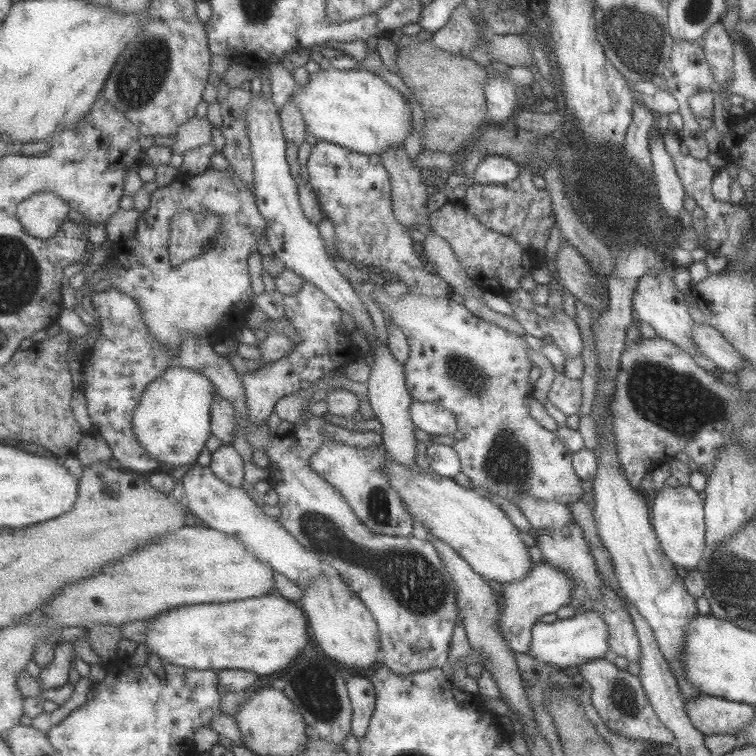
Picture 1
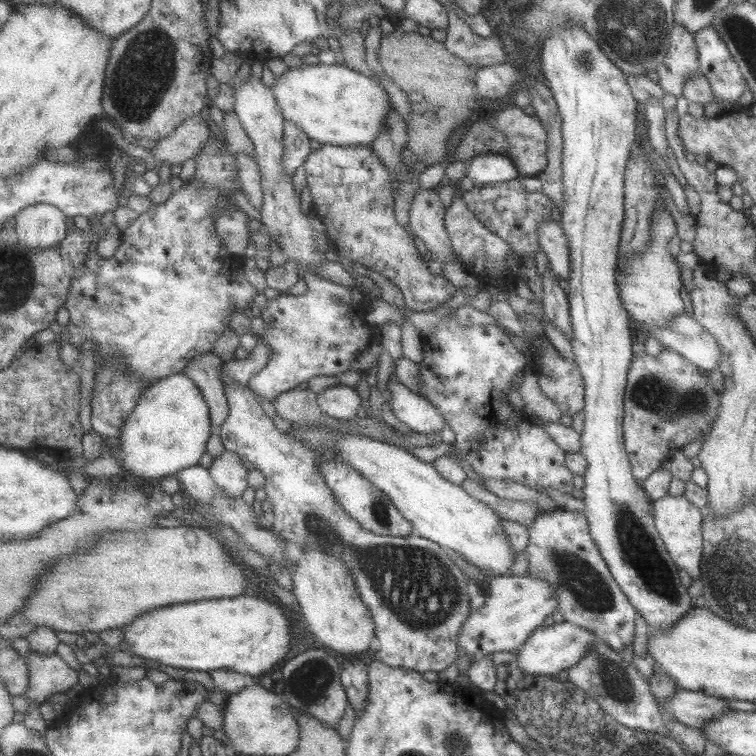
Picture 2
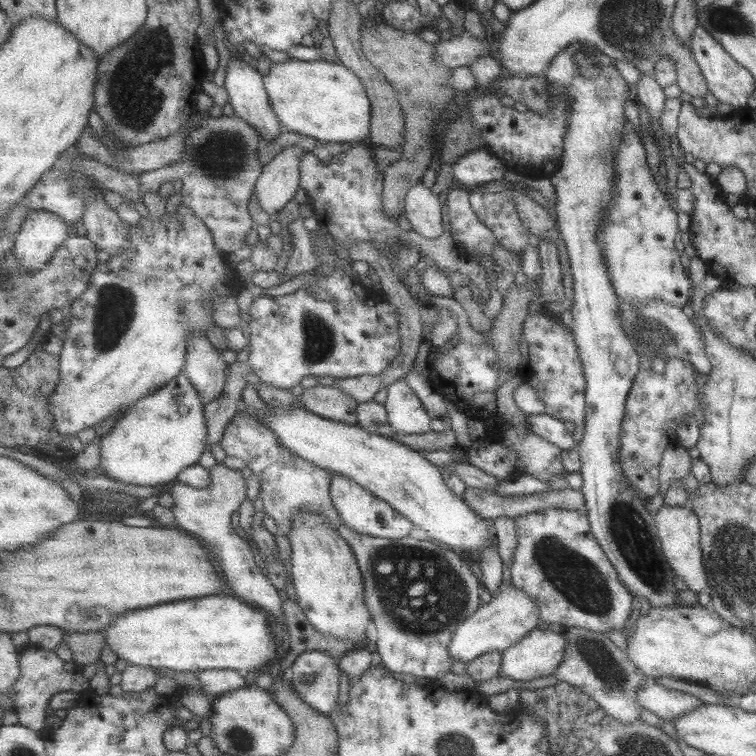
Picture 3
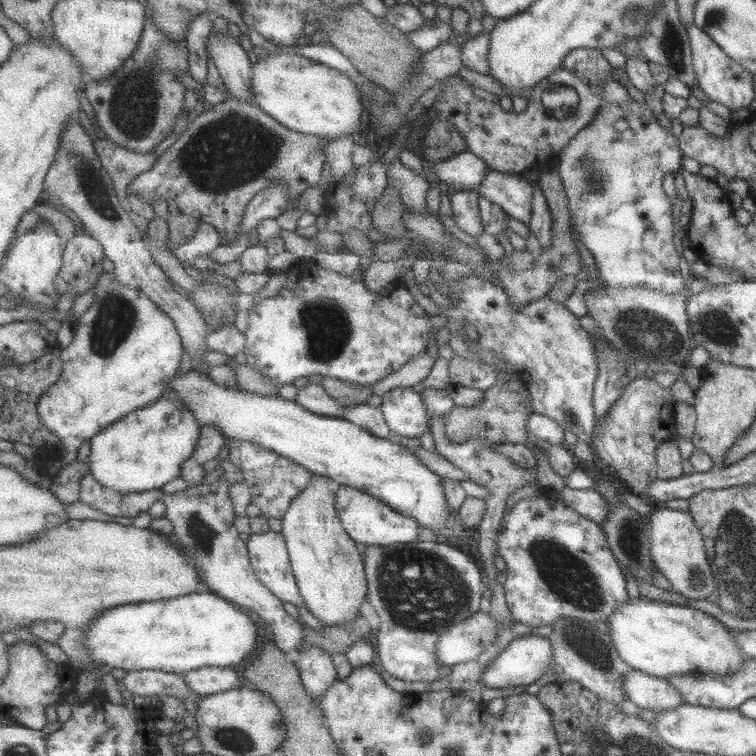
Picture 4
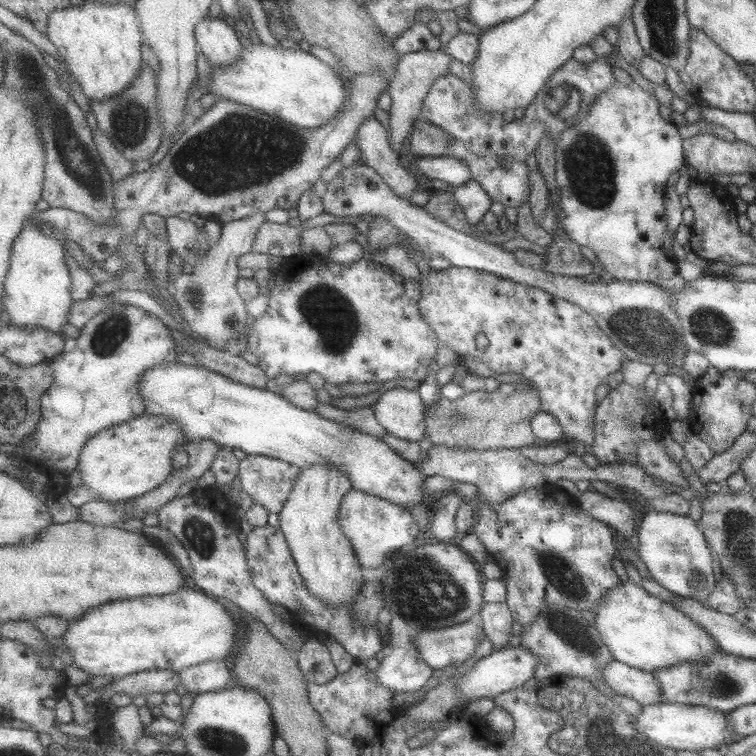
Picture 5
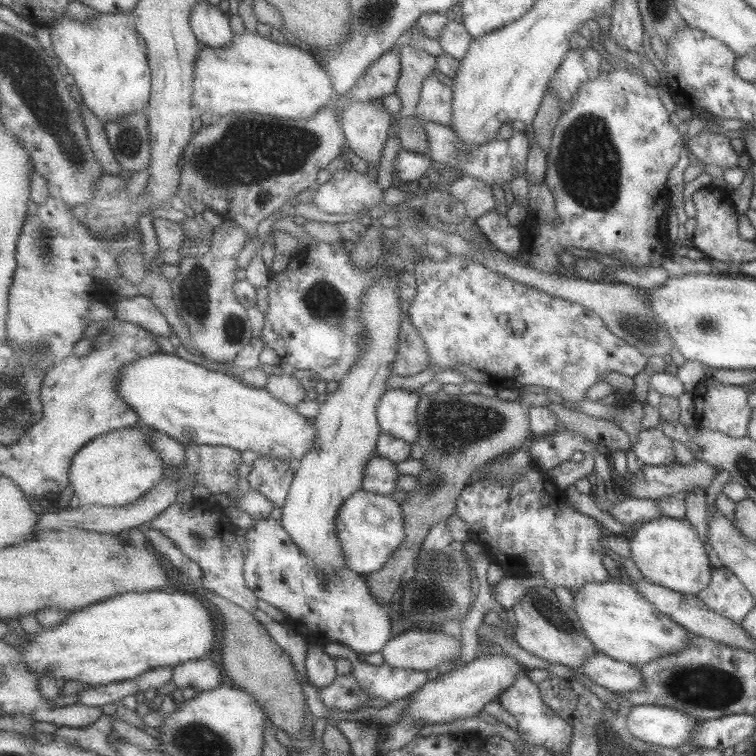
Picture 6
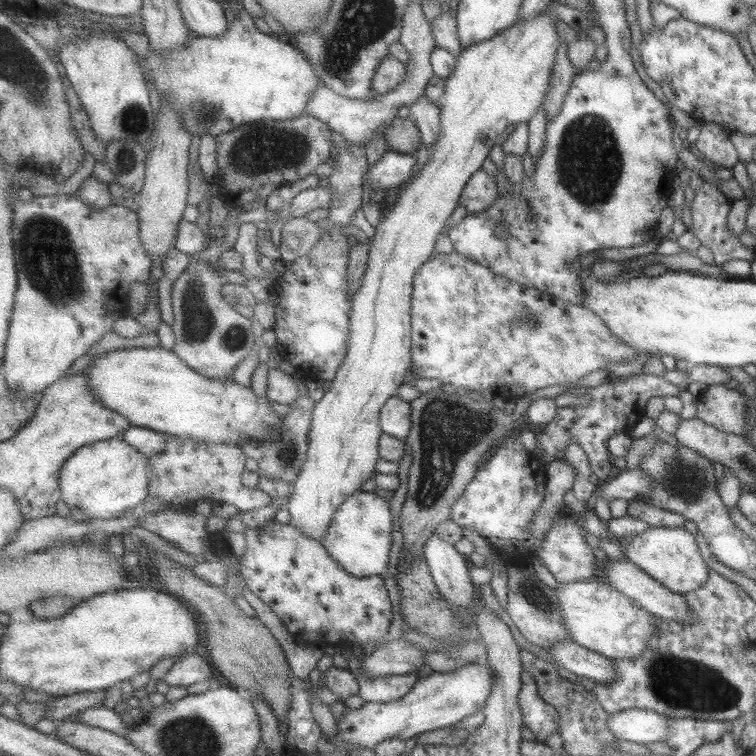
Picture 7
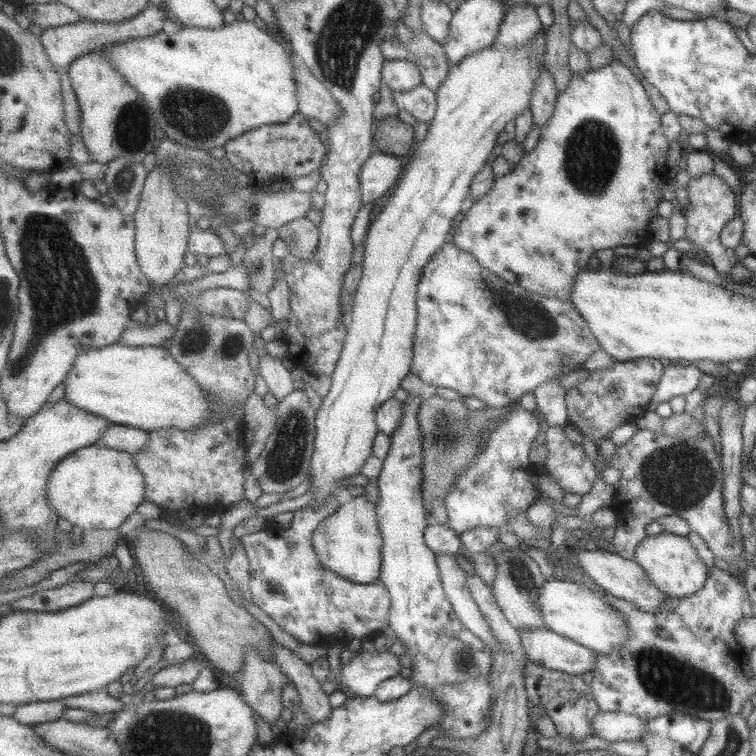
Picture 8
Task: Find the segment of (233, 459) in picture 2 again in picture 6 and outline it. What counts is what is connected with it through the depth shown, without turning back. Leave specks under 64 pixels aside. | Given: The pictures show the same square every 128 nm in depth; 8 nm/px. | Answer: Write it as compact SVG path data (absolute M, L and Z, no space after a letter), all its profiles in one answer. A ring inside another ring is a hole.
M201 499L191 503L177 502L151 522L152 528L164 532L176 542L176 545L203 569L203 578L199 580L202 588L214 592L231 602L257 612L260 608L260 598L247 584L245 576L246 553L243 546L237 542L237 532L231 520L220 507Z

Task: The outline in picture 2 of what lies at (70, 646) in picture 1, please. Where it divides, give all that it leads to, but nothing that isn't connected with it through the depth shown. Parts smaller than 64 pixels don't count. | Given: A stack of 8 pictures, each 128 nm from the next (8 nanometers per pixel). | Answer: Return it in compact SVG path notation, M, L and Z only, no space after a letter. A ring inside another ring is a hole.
M31 650L27 659L30 666L30 687L25 698L31 699L31 713L24 714L23 724L44 733L49 722L43 720L39 705L47 703L53 694L66 694L79 682L79 672L71 668L59 654L39 654Z

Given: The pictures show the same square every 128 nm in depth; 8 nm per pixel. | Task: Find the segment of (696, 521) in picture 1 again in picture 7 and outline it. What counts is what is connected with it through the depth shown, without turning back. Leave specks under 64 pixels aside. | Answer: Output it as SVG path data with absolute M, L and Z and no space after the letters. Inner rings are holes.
M683 526L647 527L643 532L630 536L622 550L629 562L676 593L683 595L695 590L708 579L709 568L702 559L694 535Z

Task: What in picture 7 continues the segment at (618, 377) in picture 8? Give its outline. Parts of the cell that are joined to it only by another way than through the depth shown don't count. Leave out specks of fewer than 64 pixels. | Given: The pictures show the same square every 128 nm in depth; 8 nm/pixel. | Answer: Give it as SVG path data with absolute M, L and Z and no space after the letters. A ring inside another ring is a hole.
M639 373L618 381L618 376L611 376L603 383L590 387L587 392L591 403L577 407L560 407L559 414L546 426L542 434L537 435L544 458L550 462L558 460L558 450L565 452L571 440L577 442L588 458L590 471L597 476L599 482L606 481L614 475L612 460L608 455L606 441L610 436L630 429L641 417L645 416L645 402L651 396L678 396L681 390L669 384L662 376Z

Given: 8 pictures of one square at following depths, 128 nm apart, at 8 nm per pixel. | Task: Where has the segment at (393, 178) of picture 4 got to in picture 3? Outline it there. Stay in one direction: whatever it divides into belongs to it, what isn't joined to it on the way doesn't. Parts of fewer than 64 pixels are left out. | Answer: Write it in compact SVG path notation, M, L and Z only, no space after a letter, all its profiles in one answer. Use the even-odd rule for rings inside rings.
M423 182L409 191L406 196L406 216L415 232L433 239L445 234L441 205L439 196Z

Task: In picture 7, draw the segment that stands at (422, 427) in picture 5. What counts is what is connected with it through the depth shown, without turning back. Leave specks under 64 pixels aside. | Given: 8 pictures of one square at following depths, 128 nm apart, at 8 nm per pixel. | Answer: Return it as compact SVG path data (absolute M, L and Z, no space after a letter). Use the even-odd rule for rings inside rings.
M397 395L391 397L383 406L380 419L385 433L405 441L413 426L412 402Z

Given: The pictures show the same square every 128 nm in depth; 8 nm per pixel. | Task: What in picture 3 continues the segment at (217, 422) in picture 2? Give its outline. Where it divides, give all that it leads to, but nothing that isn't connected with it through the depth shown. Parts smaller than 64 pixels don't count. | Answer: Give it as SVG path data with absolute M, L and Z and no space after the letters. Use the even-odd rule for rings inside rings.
M192 332L184 373L198 388L205 404L217 400L226 389L225 370L229 365L219 353L203 332Z

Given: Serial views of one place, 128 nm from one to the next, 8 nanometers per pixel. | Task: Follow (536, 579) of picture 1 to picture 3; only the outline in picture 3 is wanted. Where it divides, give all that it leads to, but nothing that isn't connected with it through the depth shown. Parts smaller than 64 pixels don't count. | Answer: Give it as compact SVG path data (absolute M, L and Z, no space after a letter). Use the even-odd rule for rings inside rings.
M503 581L500 593L493 594L488 603L482 604L466 621L458 626L450 649L455 661L470 663L496 650L505 651L521 642L541 622L539 603L522 588L509 581Z

